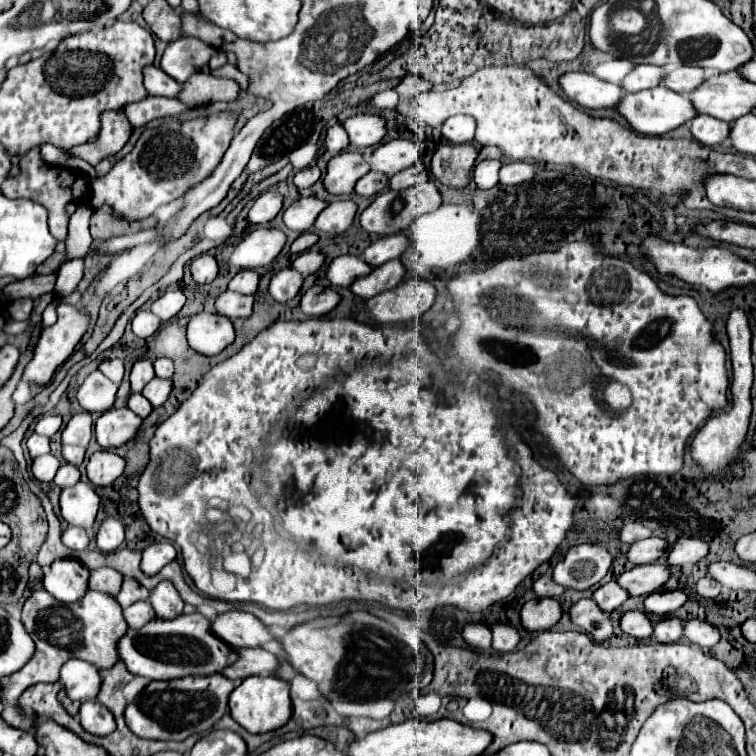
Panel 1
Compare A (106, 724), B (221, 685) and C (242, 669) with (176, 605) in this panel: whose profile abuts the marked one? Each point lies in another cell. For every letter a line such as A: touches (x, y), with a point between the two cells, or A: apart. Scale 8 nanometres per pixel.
A: apart
B: apart
C: apart

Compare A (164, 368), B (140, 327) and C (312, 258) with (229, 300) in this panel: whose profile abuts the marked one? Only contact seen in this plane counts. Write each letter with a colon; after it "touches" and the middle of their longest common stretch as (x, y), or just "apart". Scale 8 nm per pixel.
A: apart
B: apart
C: apart

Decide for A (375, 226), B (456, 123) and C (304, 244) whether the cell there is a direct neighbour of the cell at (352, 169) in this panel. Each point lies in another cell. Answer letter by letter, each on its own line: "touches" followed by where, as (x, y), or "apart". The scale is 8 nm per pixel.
A: apart
B: apart
C: apart

